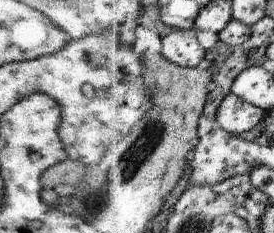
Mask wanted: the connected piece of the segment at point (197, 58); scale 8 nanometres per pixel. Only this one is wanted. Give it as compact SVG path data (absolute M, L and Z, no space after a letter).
M175 28L162 40L164 43L162 53L174 63L184 67L196 68L211 55L211 51L202 47L200 37L198 37L198 29Z

